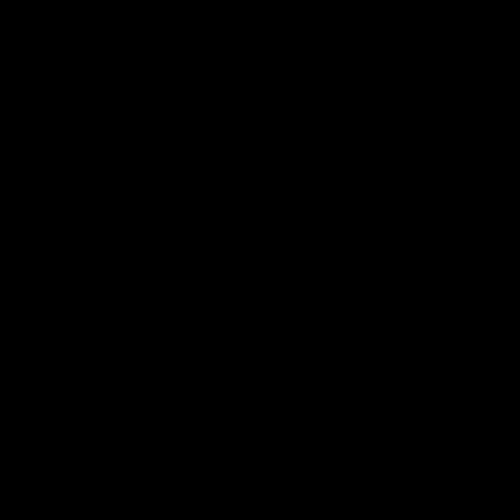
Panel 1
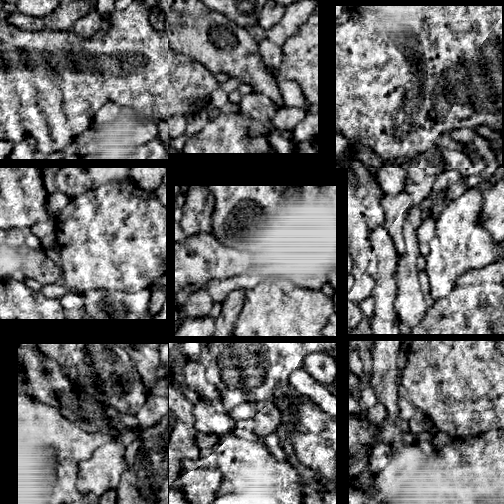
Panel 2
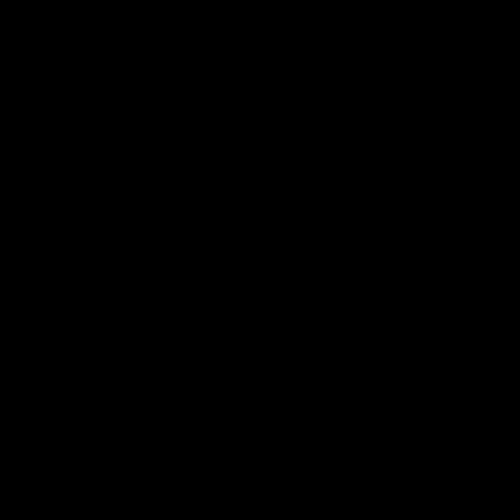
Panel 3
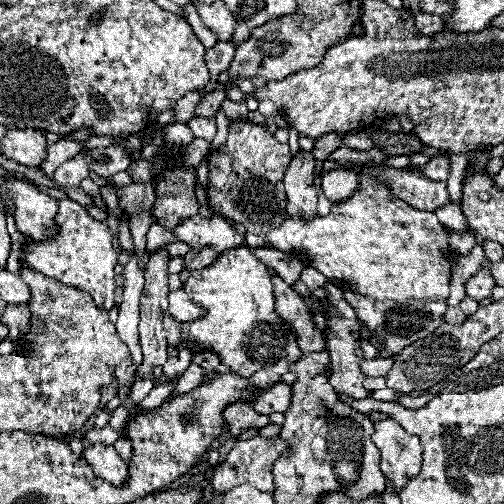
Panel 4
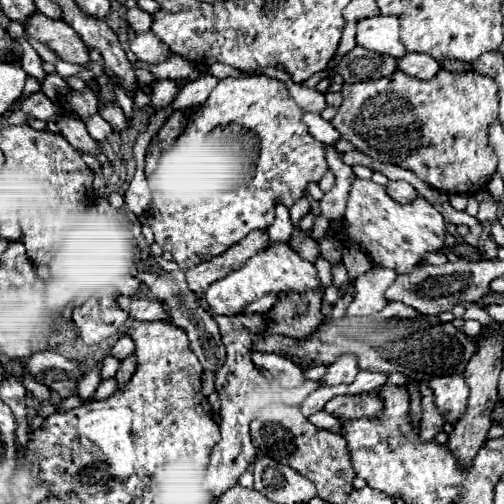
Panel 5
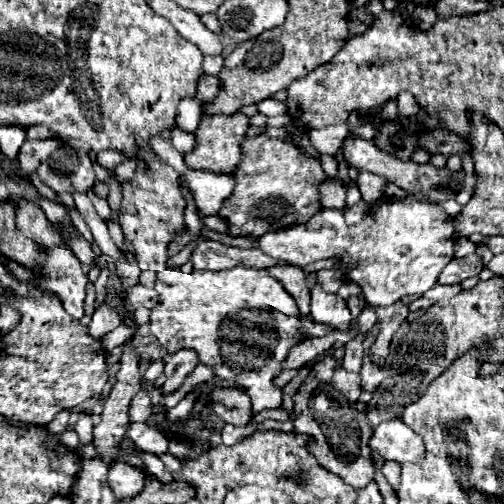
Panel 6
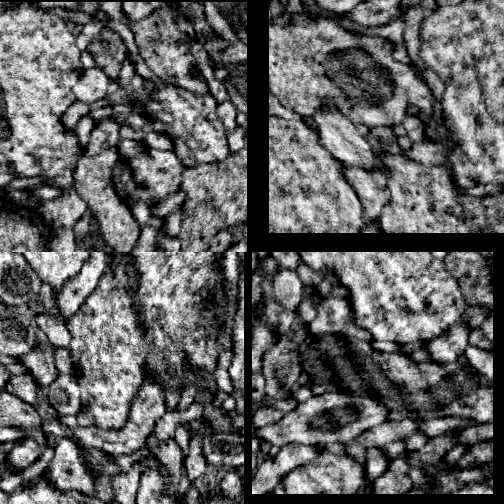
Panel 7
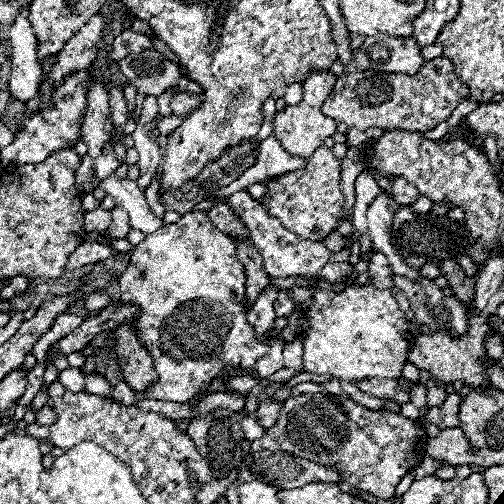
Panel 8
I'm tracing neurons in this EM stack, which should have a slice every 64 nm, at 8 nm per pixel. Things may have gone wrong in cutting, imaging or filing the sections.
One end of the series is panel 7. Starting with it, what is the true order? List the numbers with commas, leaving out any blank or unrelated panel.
7, 5, 8, 6, 2, 4

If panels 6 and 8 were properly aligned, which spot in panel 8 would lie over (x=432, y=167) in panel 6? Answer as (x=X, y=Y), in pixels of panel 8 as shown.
(x=427, y=282)

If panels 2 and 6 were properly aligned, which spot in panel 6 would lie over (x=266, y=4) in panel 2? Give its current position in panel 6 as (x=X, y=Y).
(x=219, y=14)

